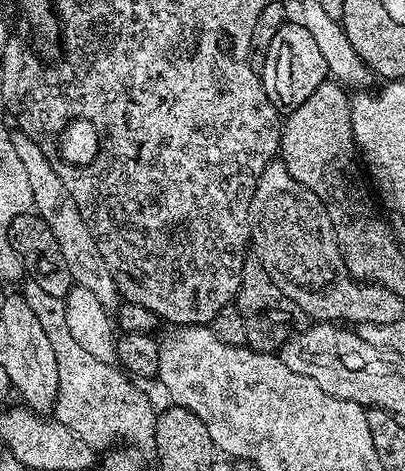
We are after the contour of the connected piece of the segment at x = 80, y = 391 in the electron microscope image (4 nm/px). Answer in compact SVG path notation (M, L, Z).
M57 331L53 339L57 339L57 351L61 351L59 393L55 408L57 422L67 425L71 433L87 441L94 449L112 448L116 439L122 439L125 442L122 444L137 449L152 448L157 415L153 411L152 401L137 388L140 386L114 364L103 361L93 363L93 359L89 359L91 353L84 349L77 351L77 347L73 347L75 337L65 335L65 331Z

